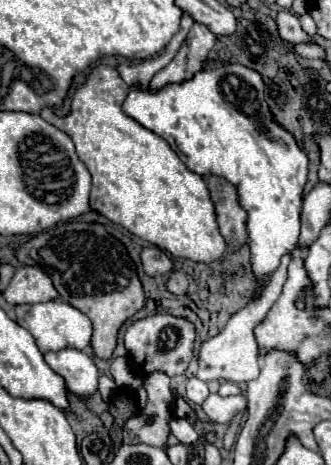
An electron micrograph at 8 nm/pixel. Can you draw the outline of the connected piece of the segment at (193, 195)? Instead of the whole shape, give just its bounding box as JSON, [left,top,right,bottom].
[39,64,227,262]

